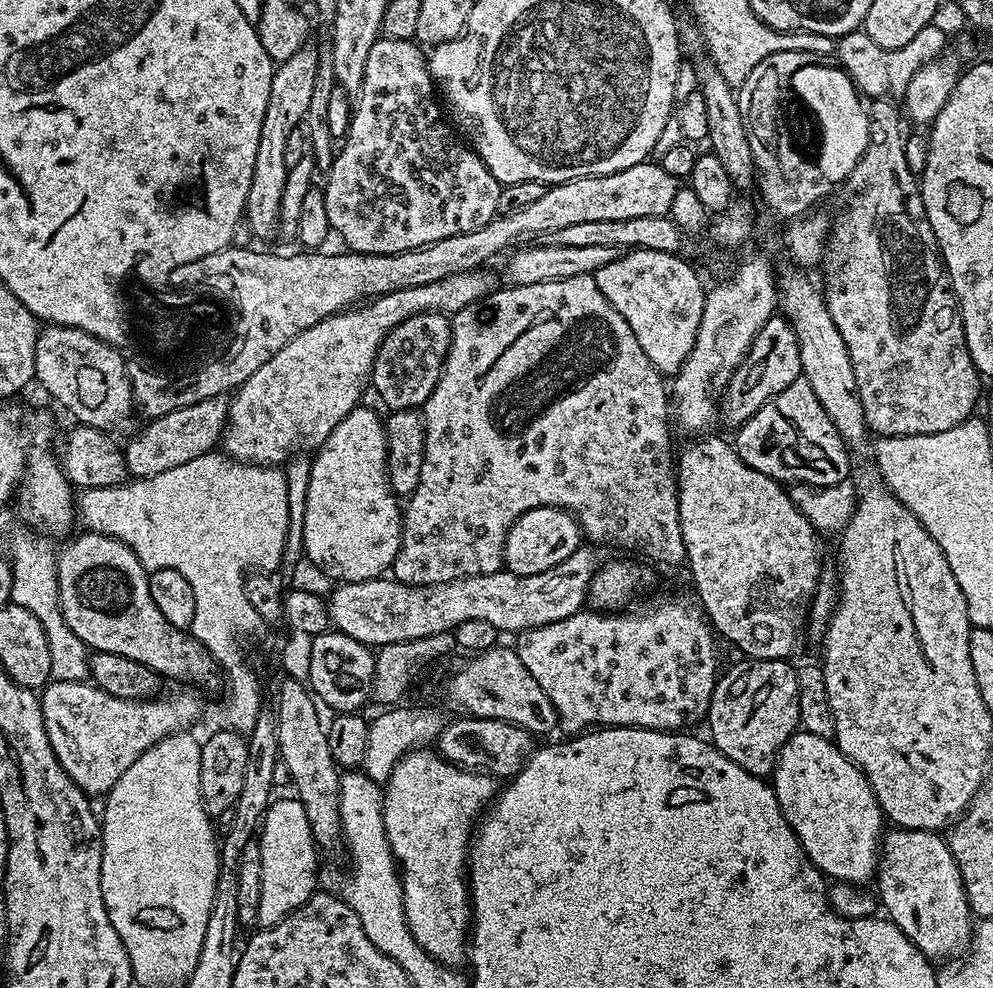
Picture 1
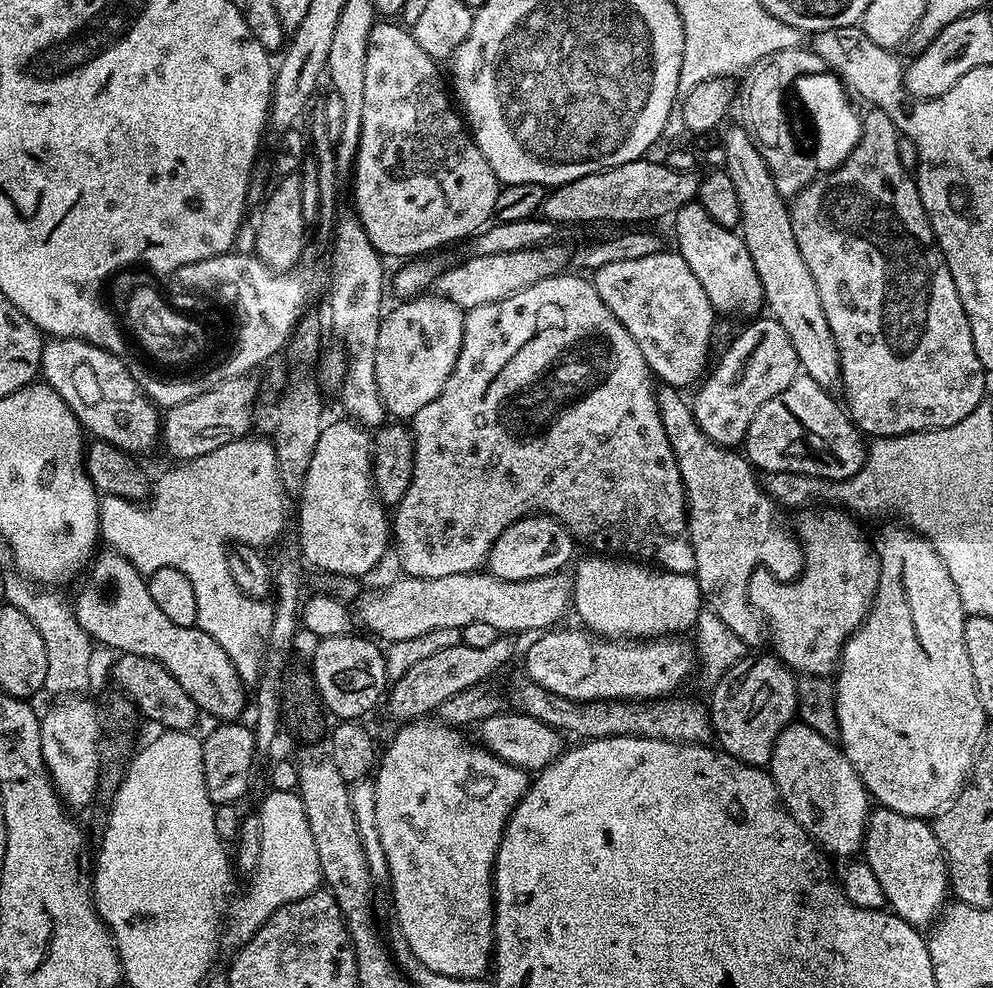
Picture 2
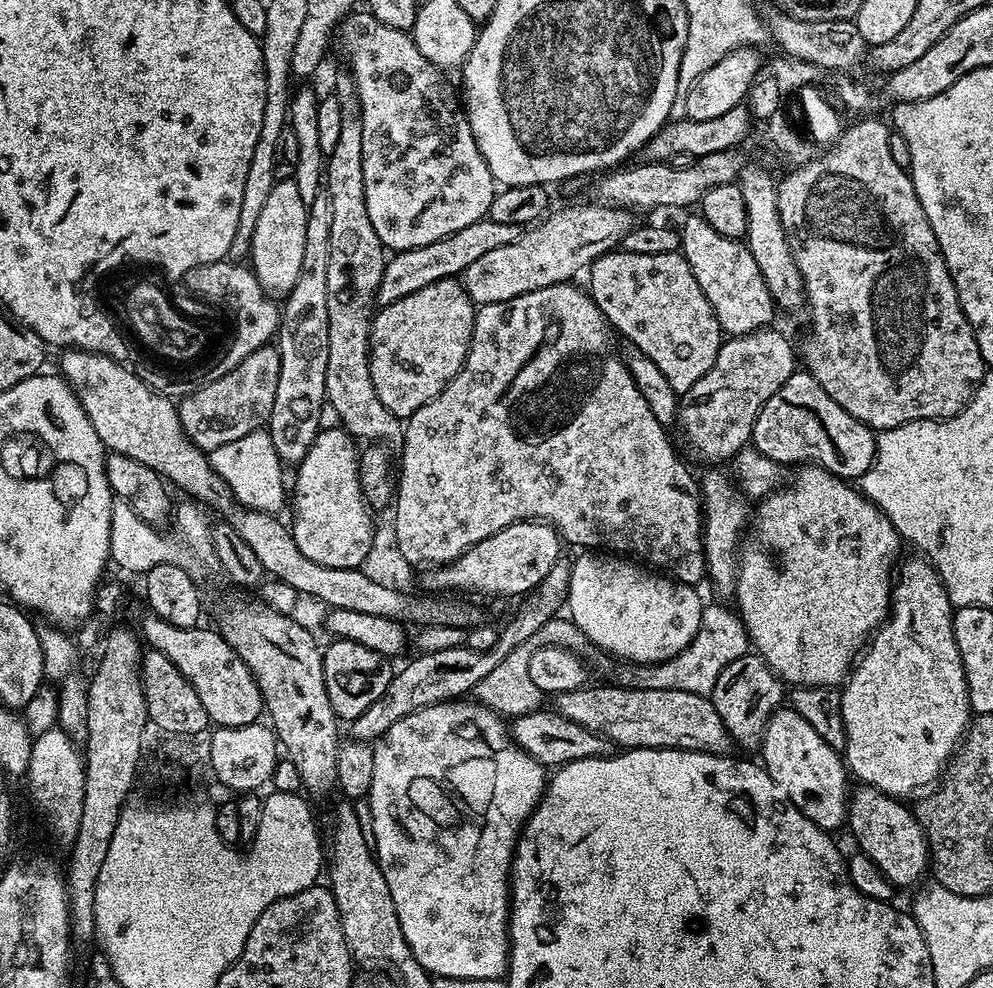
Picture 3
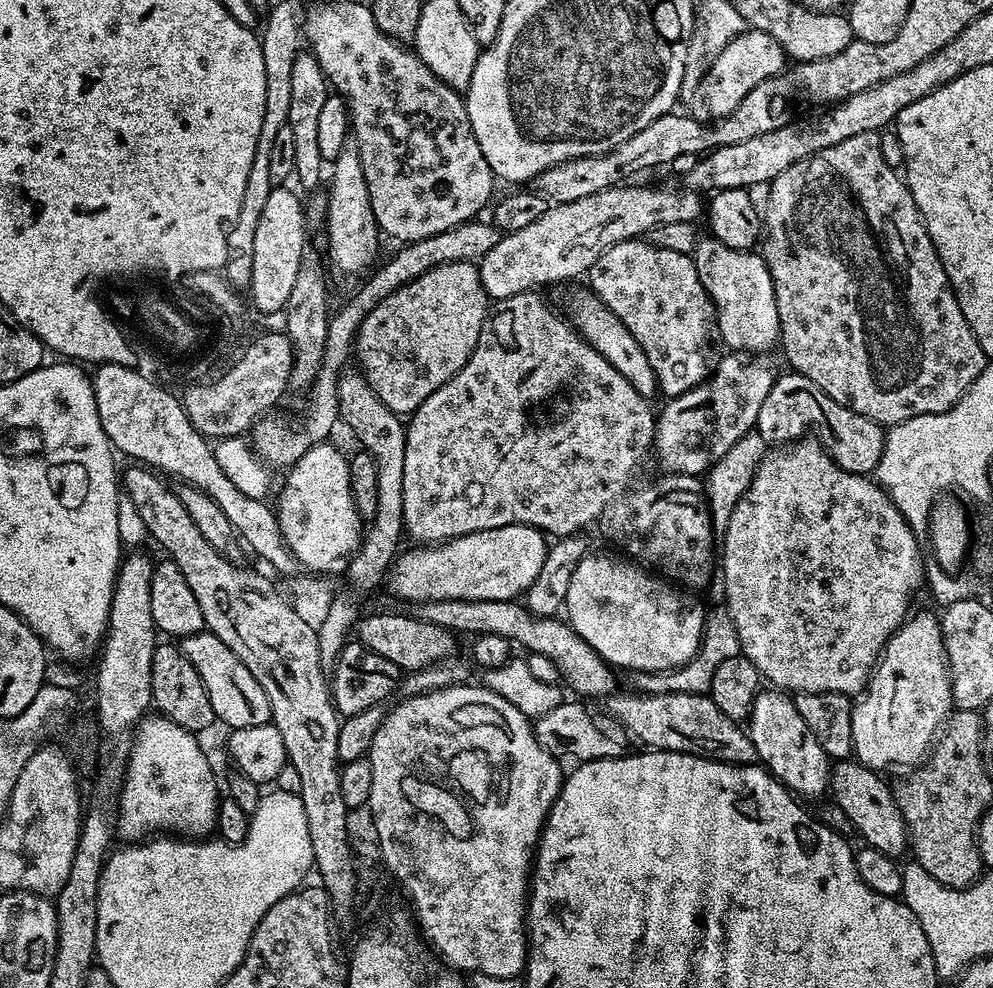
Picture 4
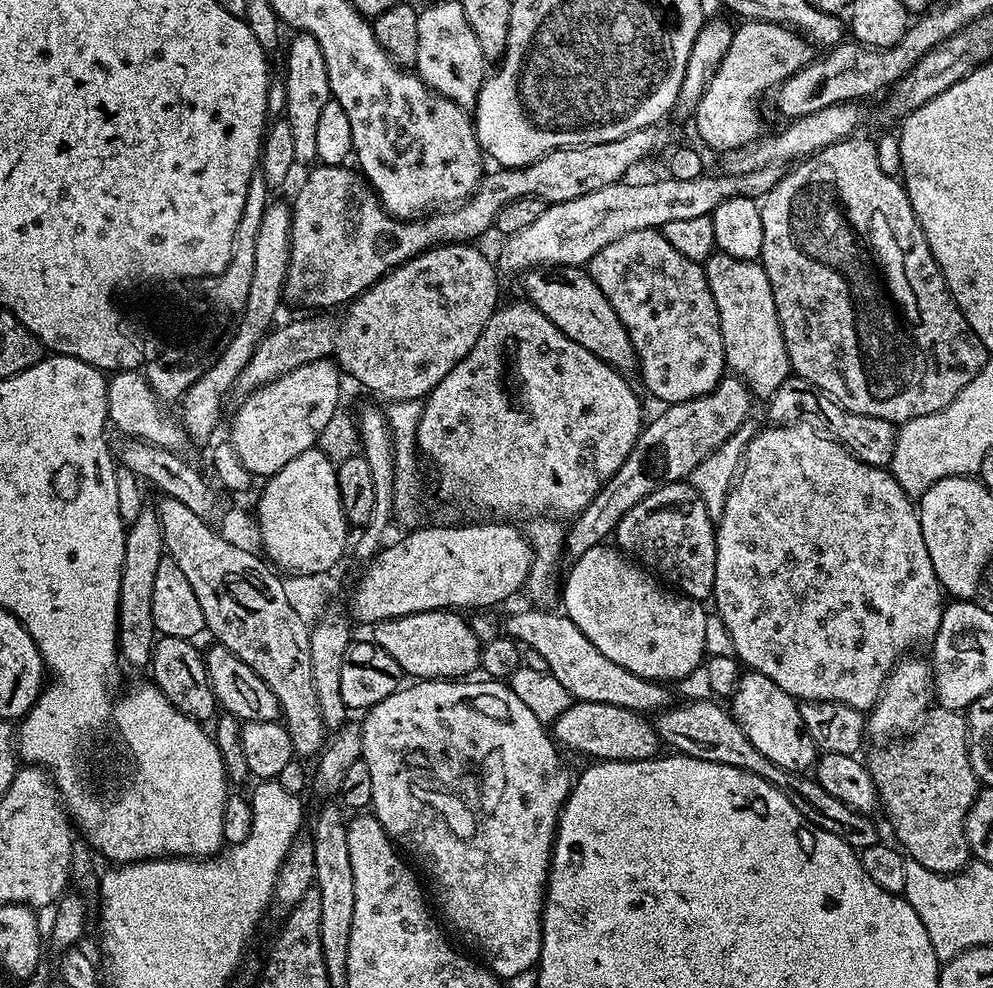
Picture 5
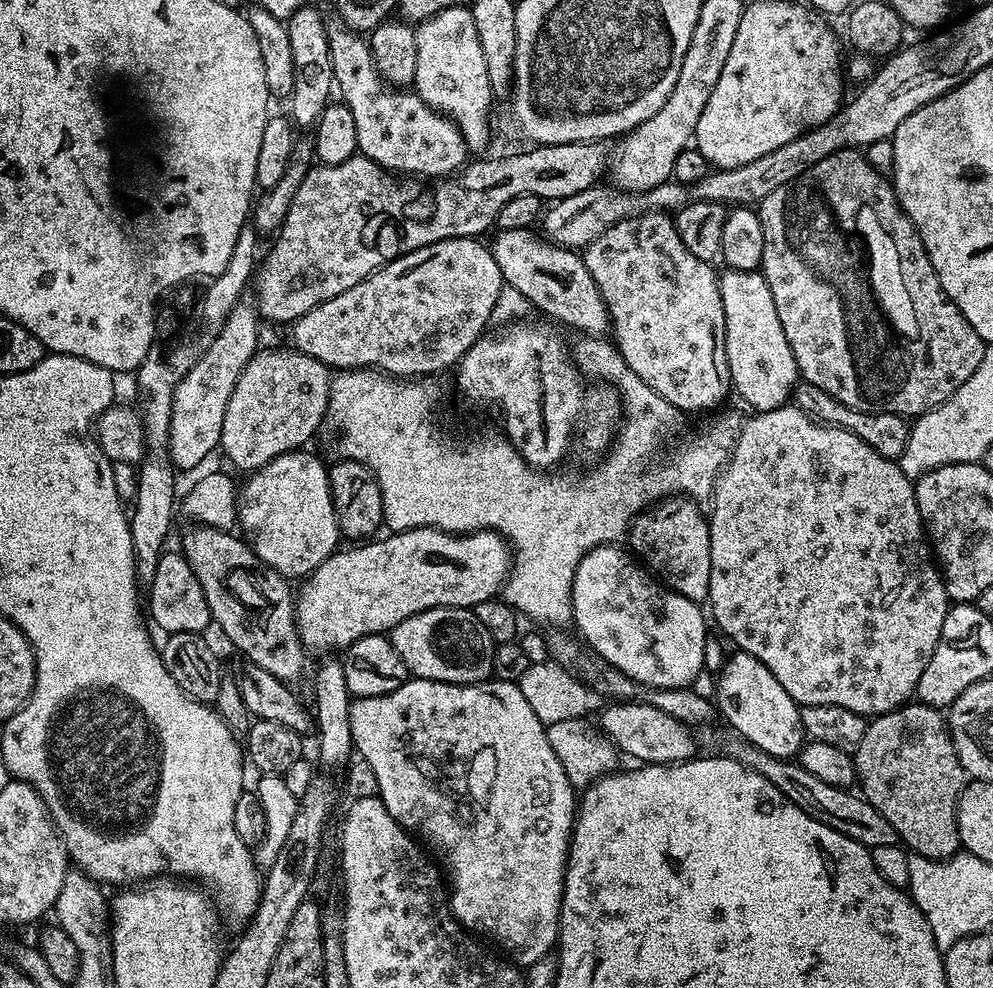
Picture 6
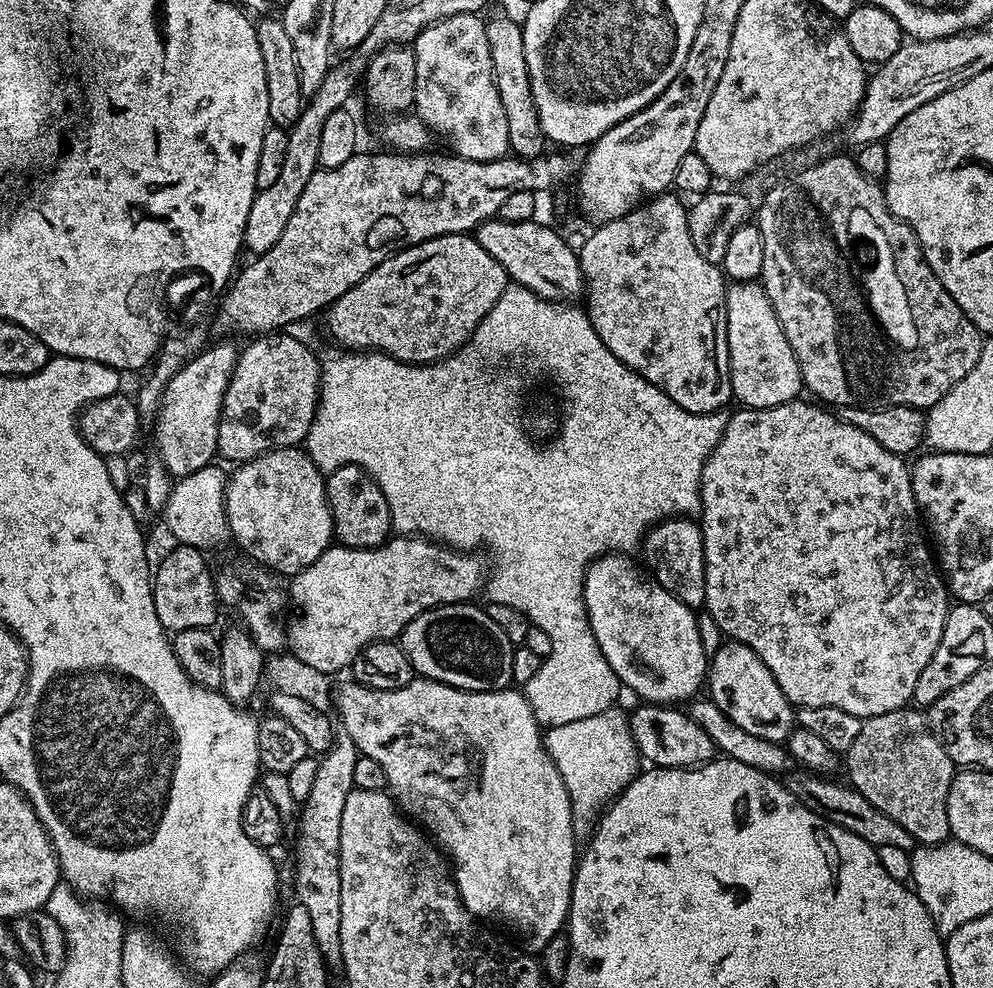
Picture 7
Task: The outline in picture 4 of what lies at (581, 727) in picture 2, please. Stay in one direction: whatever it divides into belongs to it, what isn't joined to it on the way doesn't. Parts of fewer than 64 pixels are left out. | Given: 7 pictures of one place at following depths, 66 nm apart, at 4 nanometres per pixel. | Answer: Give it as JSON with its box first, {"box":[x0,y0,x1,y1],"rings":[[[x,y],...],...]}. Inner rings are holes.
{"box":[607,690,758,764],"rings":[[[620,690],[607,697],[608,712],[645,749],[681,752],[691,756],[701,756],[707,760],[721,760],[723,764],[757,763],[758,757],[754,750],[754,742],[748,736],[747,731],[737,721],[722,714],[722,710],[718,710],[718,706],[712,701],[711,695],[698,693],[650,693],[643,695],[625,691]]]}

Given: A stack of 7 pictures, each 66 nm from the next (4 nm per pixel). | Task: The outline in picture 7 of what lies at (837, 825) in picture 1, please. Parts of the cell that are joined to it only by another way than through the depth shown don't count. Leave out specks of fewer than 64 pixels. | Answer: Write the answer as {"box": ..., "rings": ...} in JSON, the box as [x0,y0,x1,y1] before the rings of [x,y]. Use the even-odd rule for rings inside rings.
{"box":[706,640,794,741],"rings":[[[728,640],[721,643],[720,649],[714,653],[708,662],[706,677],[706,692],[715,704],[720,707],[746,734],[754,734],[758,738],[787,741],[794,727],[794,706],[782,694],[774,674],[750,650],[750,646],[740,644],[737,640]]]}

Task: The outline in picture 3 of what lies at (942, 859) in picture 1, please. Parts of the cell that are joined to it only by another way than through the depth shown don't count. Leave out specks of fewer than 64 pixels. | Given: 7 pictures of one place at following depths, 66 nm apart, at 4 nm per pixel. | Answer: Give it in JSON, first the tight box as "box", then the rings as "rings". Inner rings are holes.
{"box":[847,784,929,889],"rings":[[[860,784],[851,789],[848,798],[847,831],[852,831],[856,839],[855,847],[886,874],[893,889],[908,888],[911,884],[919,885],[924,872],[929,871],[928,840],[916,821],[915,811],[907,808],[903,799],[887,796],[882,790],[872,788],[868,784]]]}

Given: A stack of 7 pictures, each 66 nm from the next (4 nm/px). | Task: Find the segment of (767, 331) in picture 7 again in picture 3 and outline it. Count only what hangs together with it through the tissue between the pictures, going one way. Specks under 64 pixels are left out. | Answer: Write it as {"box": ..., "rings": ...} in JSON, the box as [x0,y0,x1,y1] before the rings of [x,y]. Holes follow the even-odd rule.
{"box":[679,214,774,337],"rings":[[[693,214],[685,222],[684,228],[679,229],[679,234],[680,252],[686,258],[694,278],[698,278],[698,286],[702,286],[702,294],[706,294],[721,329],[729,337],[745,336],[751,332],[757,332],[759,328],[767,328],[773,323],[774,303],[770,290],[767,288],[762,271],[759,270],[758,263],[754,260],[751,250],[744,242],[731,240],[722,234],[718,234],[718,230],[714,230],[714,226],[710,226],[710,222],[706,222],[703,216],[699,214]]]}

